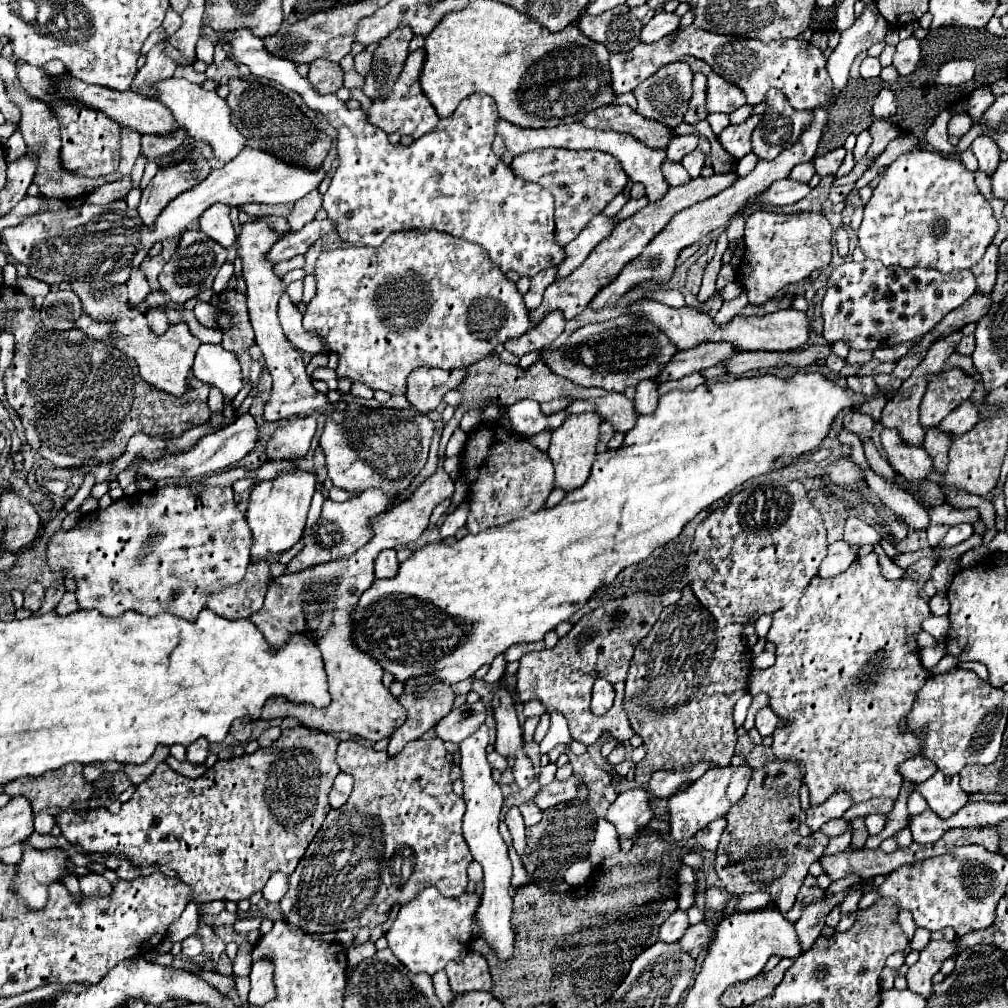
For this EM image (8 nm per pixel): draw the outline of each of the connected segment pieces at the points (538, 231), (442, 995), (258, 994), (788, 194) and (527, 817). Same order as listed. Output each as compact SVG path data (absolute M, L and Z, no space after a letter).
M220 29L220 31L216 31L216 35L218 35L218 41L220 41L220 43L224 43L224 41L230 37L230 43L228 43L228 45L232 47L232 57L234 57L238 63L248 65L248 67L250 67L250 73L254 73L256 77L272 79L272 81L284 85L286 89L296 91L312 111L322 113L322 115L330 121L330 125L336 129L336 133L338 133L338 135L336 135L336 147L338 147L340 167L338 167L338 171L334 173L328 191L324 193L324 203L322 203L322 207L326 209L328 219L336 221L336 231L338 231L338 235L340 235L342 241L352 243L352 245L372 245L372 247L376 247L376 245L382 245L392 233L398 233L398 231L428 231L428 229L430 229L430 231L442 231L442 233L460 237L460 239L464 239L464 241L482 245L482 247L490 253L490 259L500 267L500 271L504 271L504 273L506 273L506 271L516 271L516 273L522 275L522 277L534 277L534 275L538 275L540 271L544 271L544 269L548 269L548 267L554 267L554 265L558 265L558 263L562 263L562 261L566 259L564 247L558 245L558 243L556 243L556 237L554 237L556 225L554 225L554 197L552 197L552 193L550 193L548 189L544 189L542 185L538 185L538 183L530 183L530 181L524 181L524 179L516 177L514 171L504 165L504 159L502 159L502 157L496 157L496 155L492 153L492 141L494 141L494 135L496 135L496 123L498 123L498 119L500 119L500 117L498 117L498 107L496 107L496 103L494 103L492 97L488 97L488 95L484 95L484 93L470 95L468 99L464 99L464 101L458 105L458 109L454 111L452 117L440 119L438 125L436 125L428 135L422 135L420 139L416 139L416 141L414 141L412 145L408 145L408 147L404 147L404 145L400 145L400 143L392 145L392 143L388 141L388 135L386 135L384 131L380 131L378 127L374 127L372 123L368 123L368 117L366 117L366 113L364 113L362 109L350 111L350 109L346 107L346 103L340 101L336 95L320 95L308 79L300 77L300 73L296 71L296 65L294 65L292 61L268 53L264 41L262 41L260 37L256 37L256 35L252 35L252 31L248 31L248 29Z
M438 971L438 973L432 977L432 981L434 981L434 989L436 989L438 999L444 1003L444 1007L450 1007L450 1005L454 1003L454 995L452 995L452 991L450 991L450 987L448 987L446 973L444 973L444 971Z
M258 959L252 965L250 971L250 981L252 981L252 989L248 995L250 1005L262 1007L264 1003L274 999L274 983L272 983L272 975L274 975L274 965L270 959Z
M780 179L772 183L766 195L760 195L752 205L790 205L804 199L812 189L806 183L794 179Z
M534 801L522 803L522 805L520 805L520 813L522 813L522 817L524 817L524 825L526 825L526 827L532 827L532 825L536 825L536 823L542 819L542 809L538 809Z

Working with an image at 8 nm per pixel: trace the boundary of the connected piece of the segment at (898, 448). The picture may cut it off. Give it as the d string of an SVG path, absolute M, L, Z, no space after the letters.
M882 431L882 445L888 453L888 461L890 465L904 475L908 481L924 481L928 479L928 475L934 471L932 467L932 459L930 455L920 447L904 447L904 443L900 443L900 437L896 435L896 431Z

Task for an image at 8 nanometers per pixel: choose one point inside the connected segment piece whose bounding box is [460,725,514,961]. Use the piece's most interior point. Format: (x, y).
(483, 797)

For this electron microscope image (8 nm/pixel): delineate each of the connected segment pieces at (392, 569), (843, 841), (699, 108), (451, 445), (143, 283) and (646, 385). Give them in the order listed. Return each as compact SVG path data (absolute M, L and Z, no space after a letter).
M384 549L374 561L374 575L376 579L390 579L398 571L398 559L394 549Z
M848 823L848 827L846 827L846 831L844 833L840 833L838 837L834 837L834 839L830 839L830 845L828 845L828 849L826 849L826 853L840 853L840 851L844 851L844 849L848 849L850 847L850 841L852 841L852 823Z
M696 73L696 77L694 77L694 97L690 101L690 107L688 107L688 113L686 113L684 121L694 125L694 123L698 123L706 117L708 117L708 109L706 109L706 75Z
M454 433L454 435L450 437L450 441L448 441L446 457L454 457L454 455L458 455L458 453L462 451L464 443L466 443L466 435L464 435L464 433Z
M134 269L132 271L126 287L128 287L128 301L130 301L132 307L140 305L146 299L146 295L150 293L148 281L146 281L146 277L144 277L144 273L140 269Z
M642 381L642 383L636 387L634 403L636 403L636 411L638 411L640 415L656 411L658 399L660 399L660 395L658 395L658 385L656 385L654 381Z

